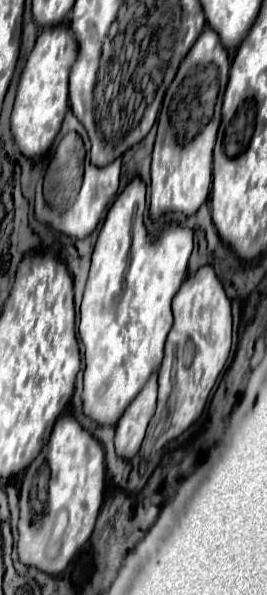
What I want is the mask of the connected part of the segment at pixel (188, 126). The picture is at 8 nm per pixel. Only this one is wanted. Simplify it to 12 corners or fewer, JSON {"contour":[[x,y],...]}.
{"contour":[[206,27],[166,89],[152,217],[212,183],[228,49]]}

